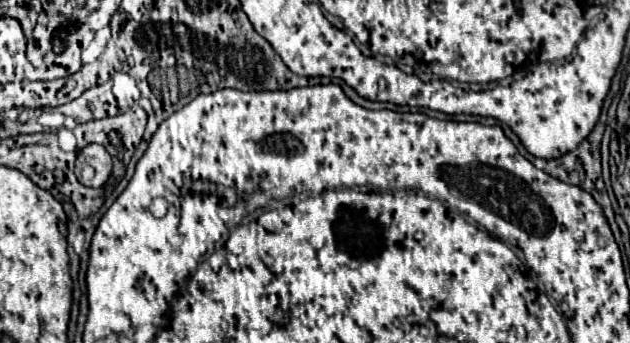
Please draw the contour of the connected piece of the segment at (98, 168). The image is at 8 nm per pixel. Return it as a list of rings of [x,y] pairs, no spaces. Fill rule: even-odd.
[[[91,143],[89,147],[83,147],[77,153],[77,165],[75,165],[77,177],[81,177],[83,165],[89,165],[95,169],[95,177],[85,183],[89,187],[101,187],[111,175],[111,155],[105,151],[105,147],[101,147],[97,143]]]

